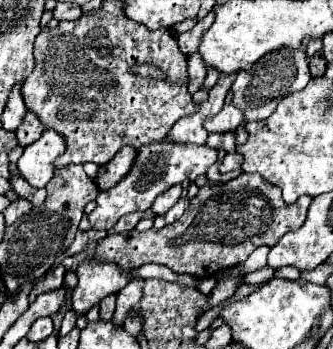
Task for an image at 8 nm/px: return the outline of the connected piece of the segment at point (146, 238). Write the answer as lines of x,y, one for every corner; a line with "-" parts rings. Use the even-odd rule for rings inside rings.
243,172
229,182
207,182
199,188
199,194
191,200
185,214
157,232
129,230
105,236
97,246
95,258
115,262
121,268
137,268
141,264
155,262
169,266
177,274
209,278
231,264
247,260
255,248
263,244
275,246
283,234
297,230
307,218
311,200
311,196
301,196
289,206
283,202
277,186
271,186
259,178
259,174

